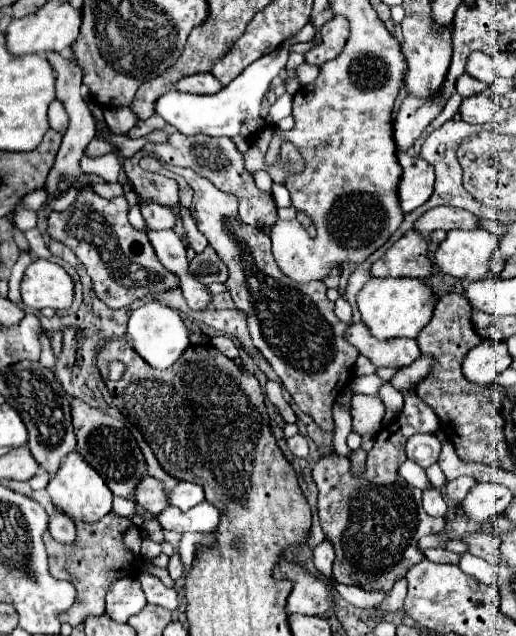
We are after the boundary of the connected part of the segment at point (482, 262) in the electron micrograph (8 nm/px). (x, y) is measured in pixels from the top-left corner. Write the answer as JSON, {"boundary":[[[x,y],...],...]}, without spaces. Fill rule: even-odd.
{"boundary":[[[451,230],[435,252],[435,264],[441,272],[461,280],[483,280],[489,270],[489,260],[497,248],[491,232],[479,230]]]}

